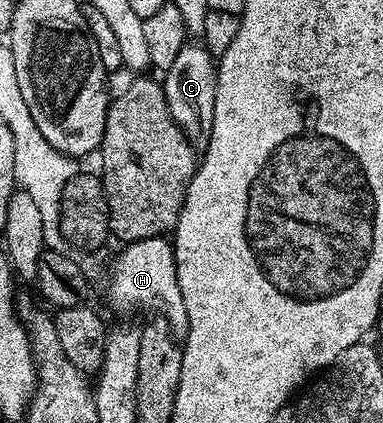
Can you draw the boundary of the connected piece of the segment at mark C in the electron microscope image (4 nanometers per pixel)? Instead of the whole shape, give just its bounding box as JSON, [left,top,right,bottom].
[162,43,218,146]

